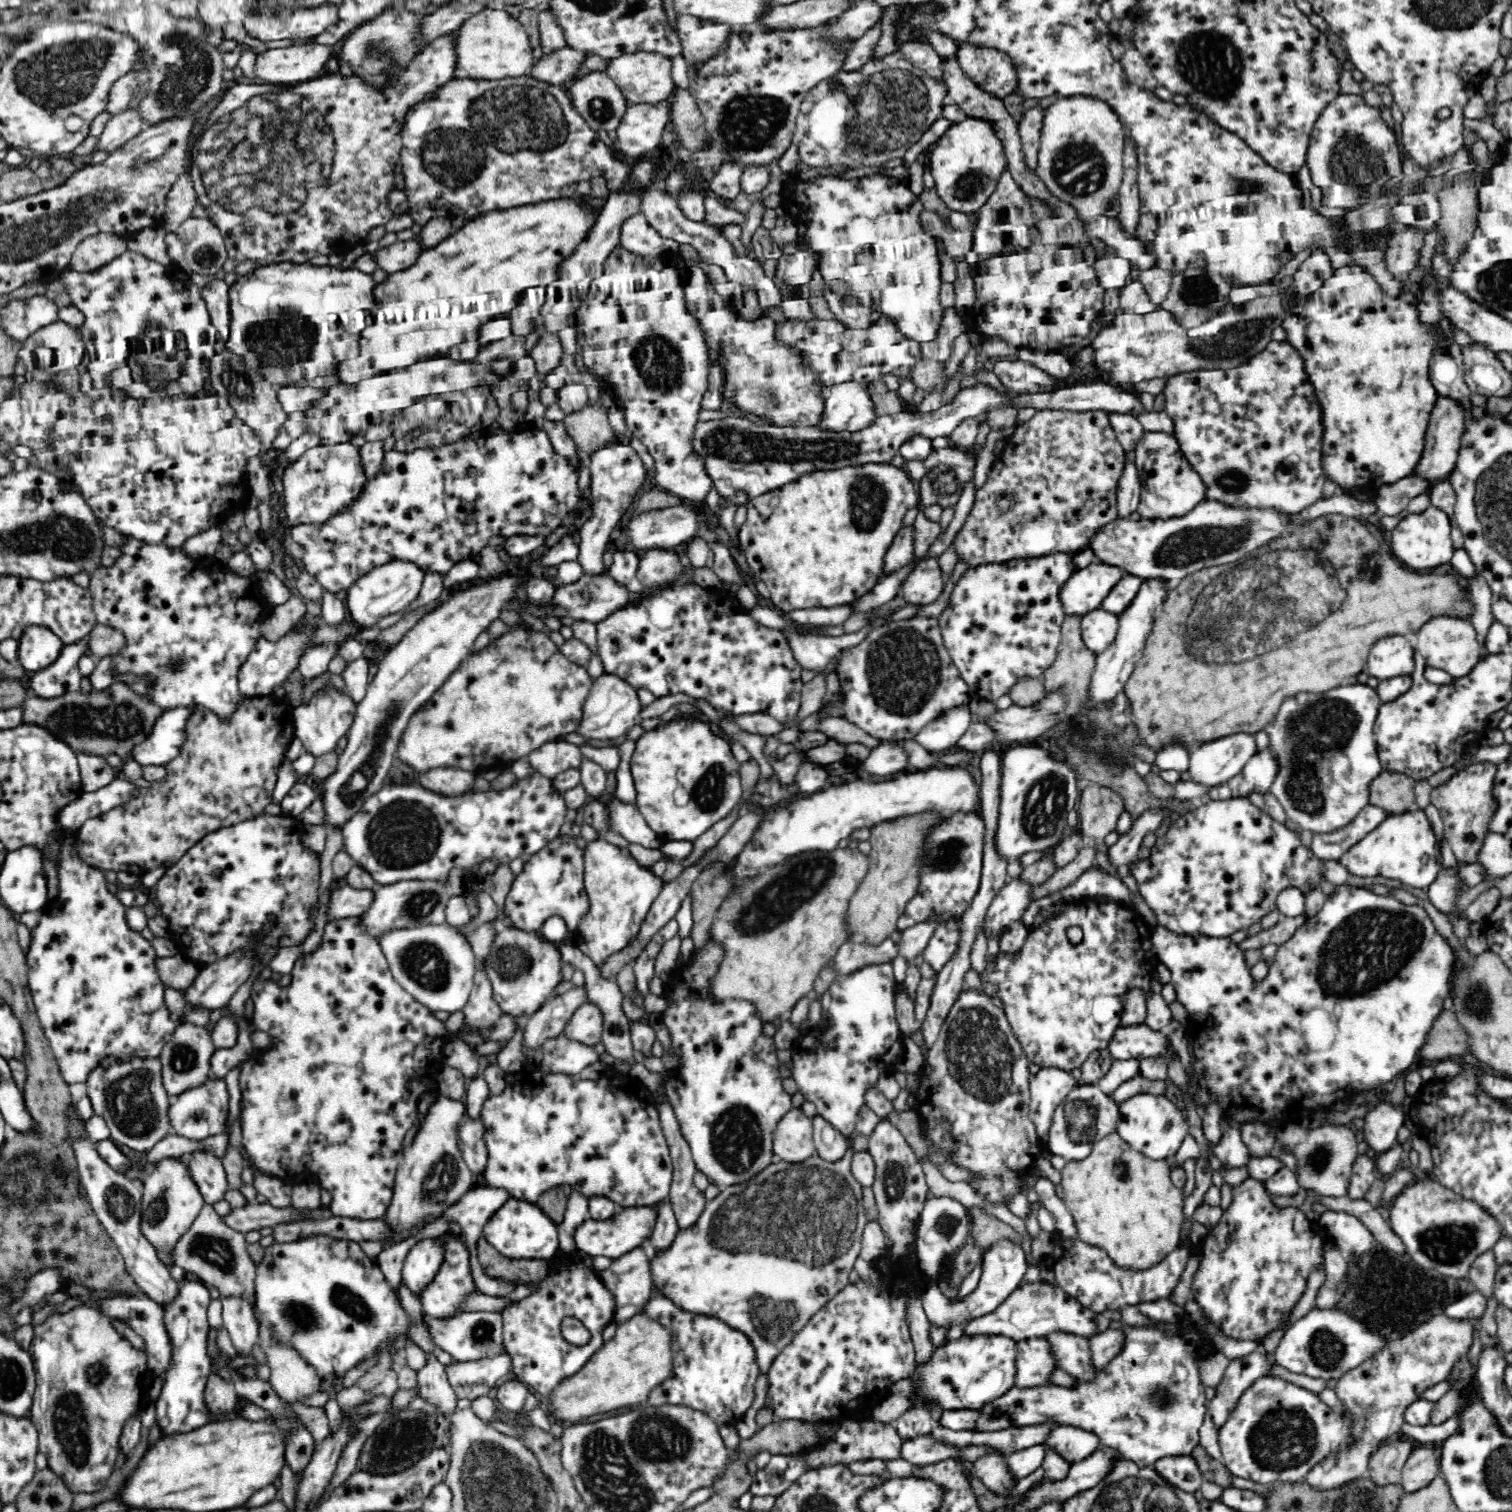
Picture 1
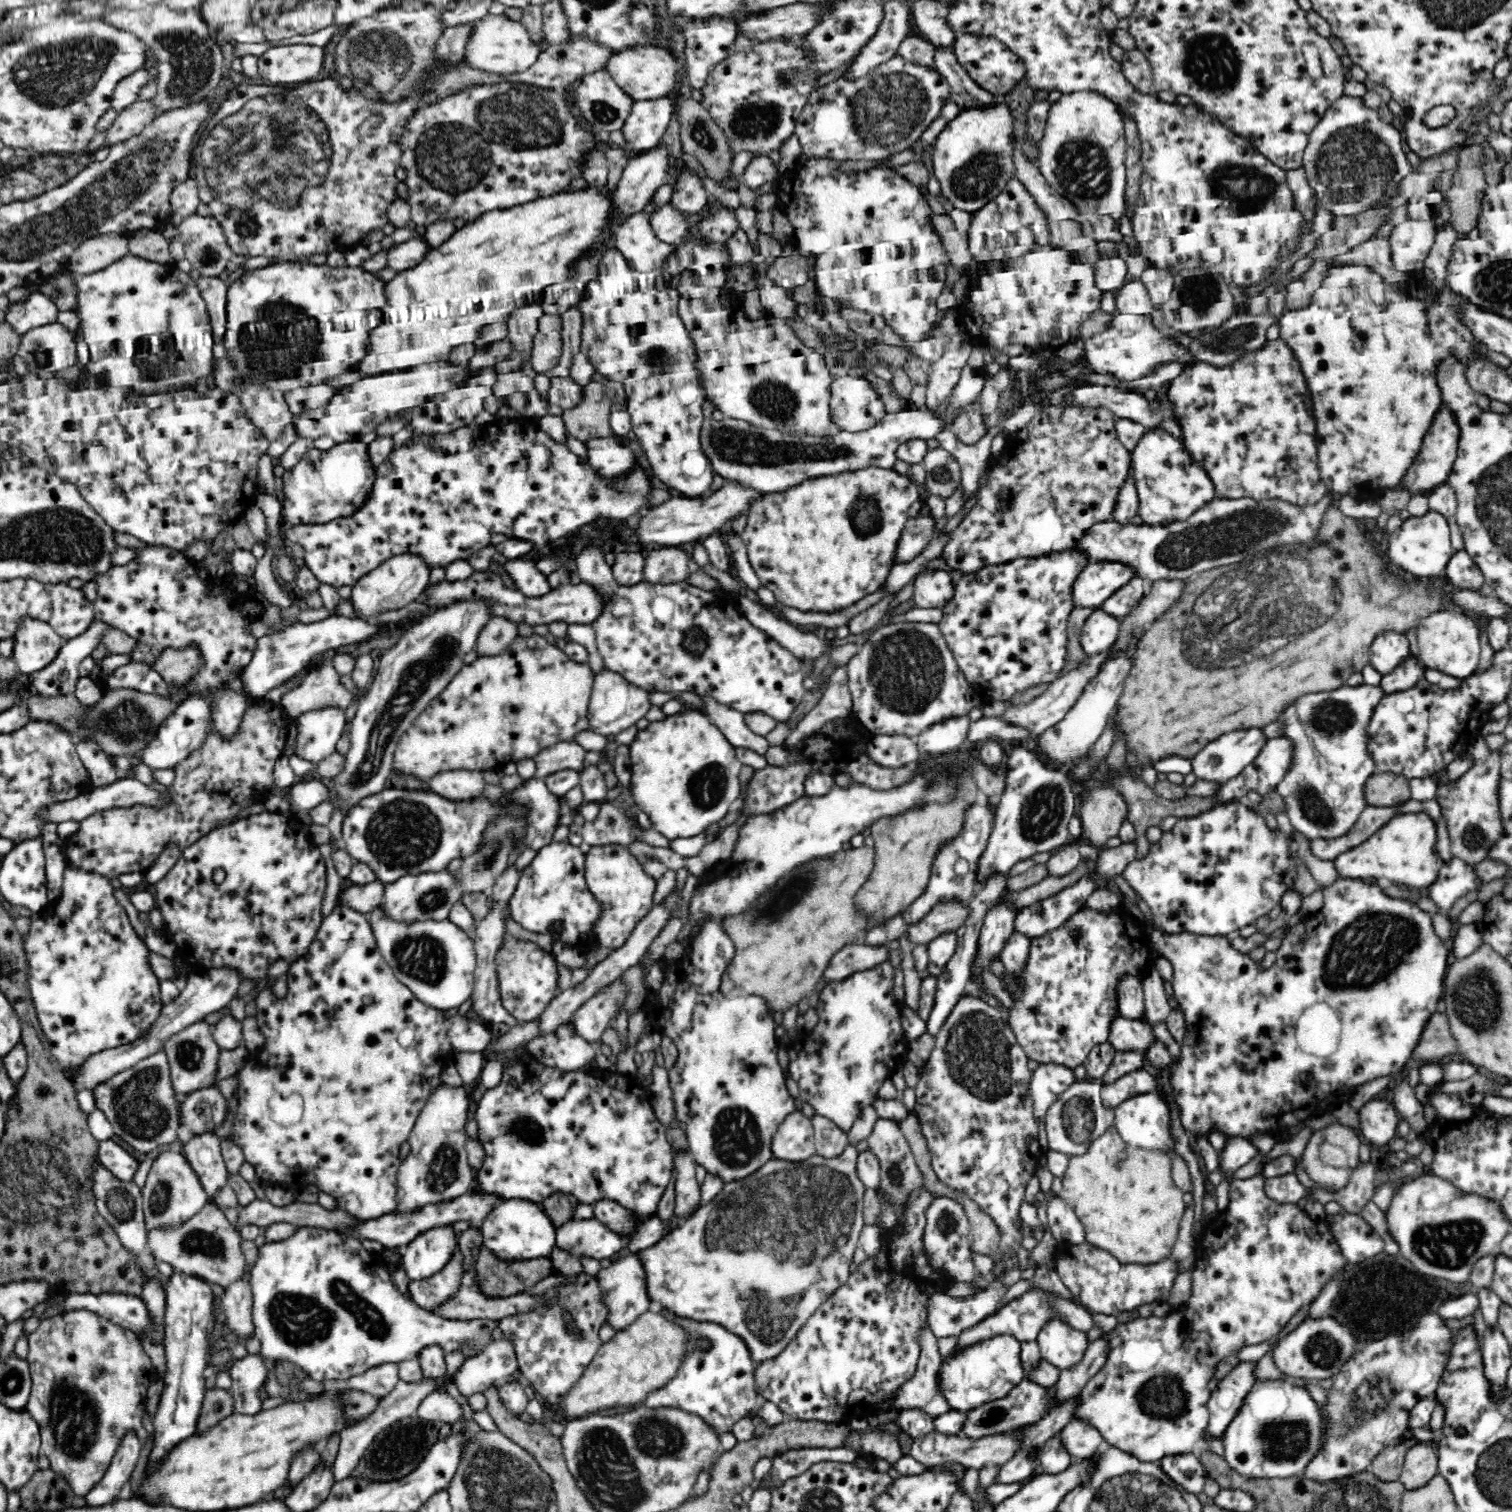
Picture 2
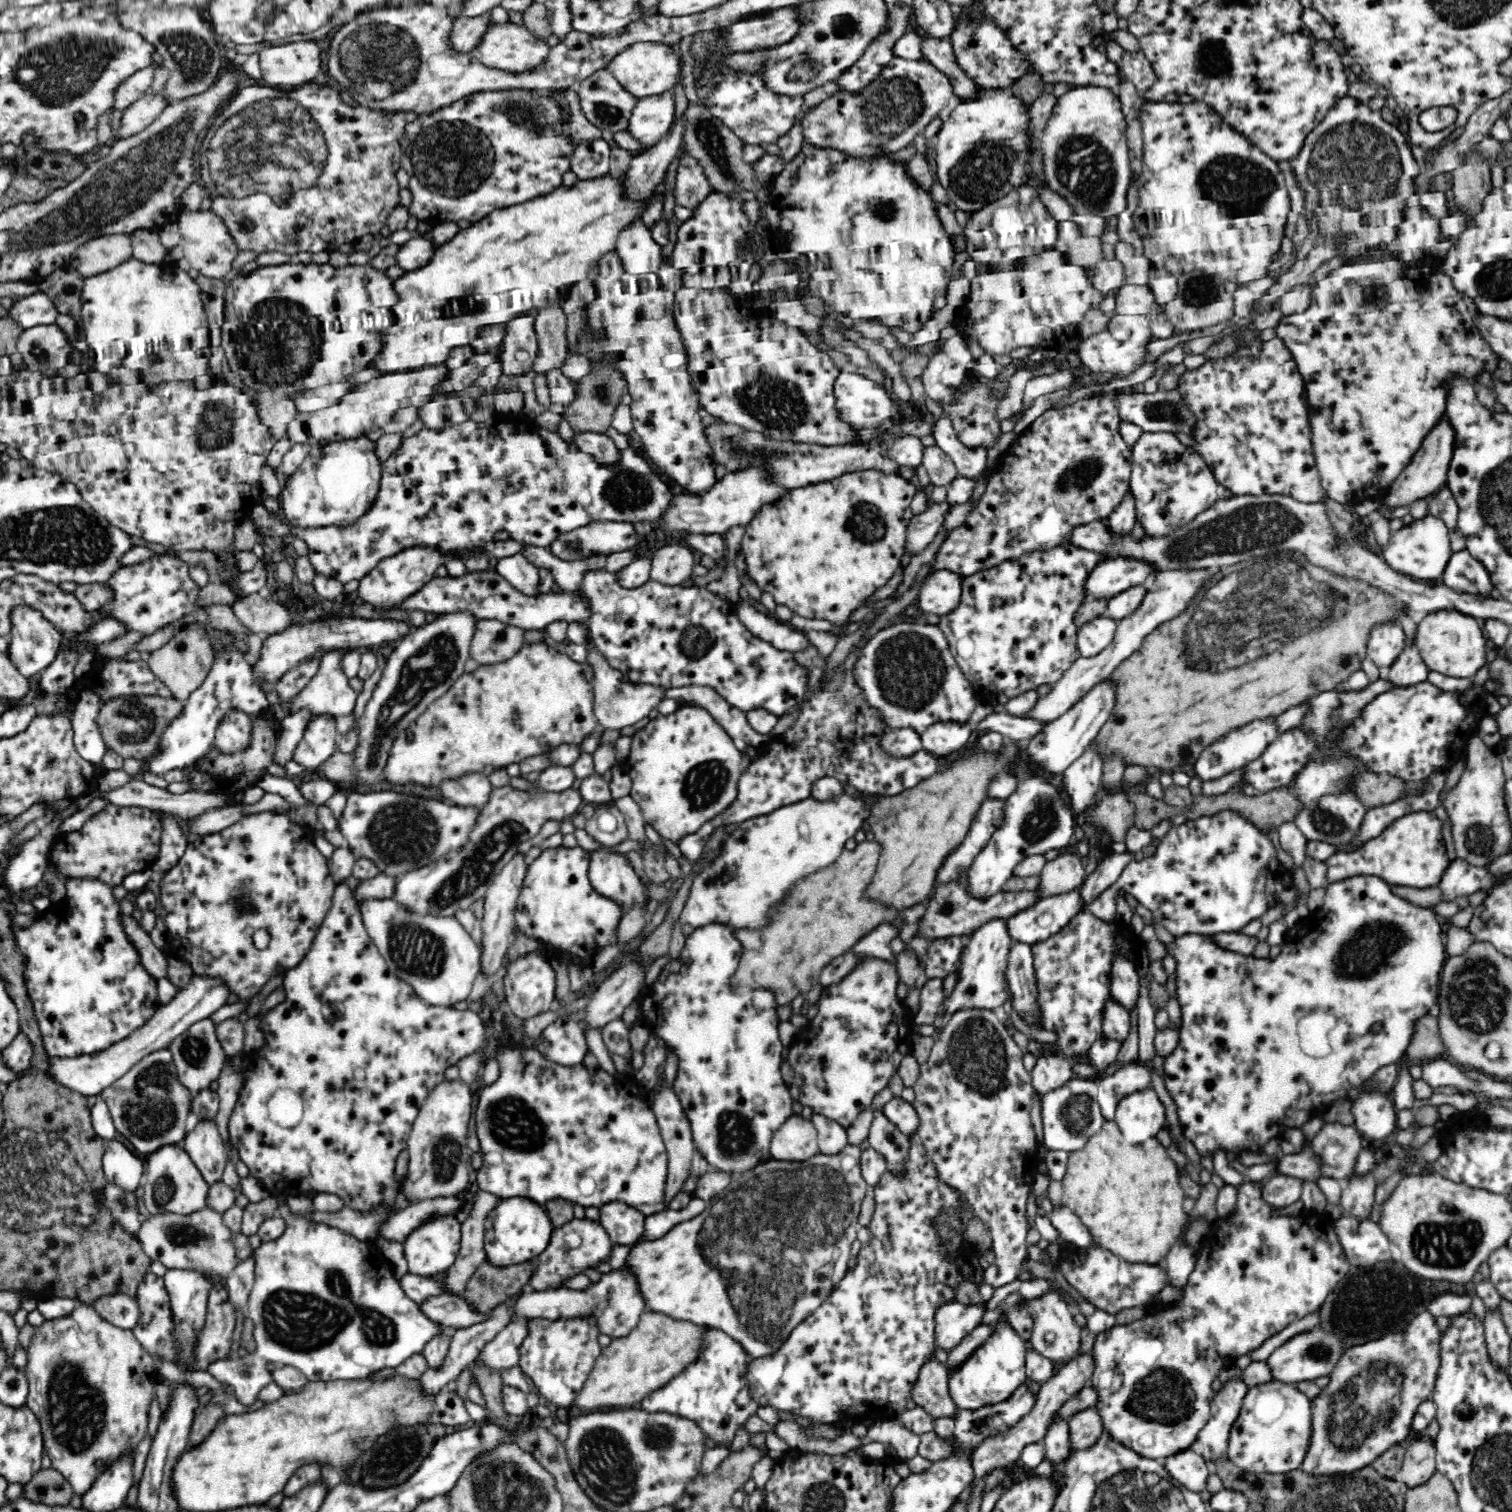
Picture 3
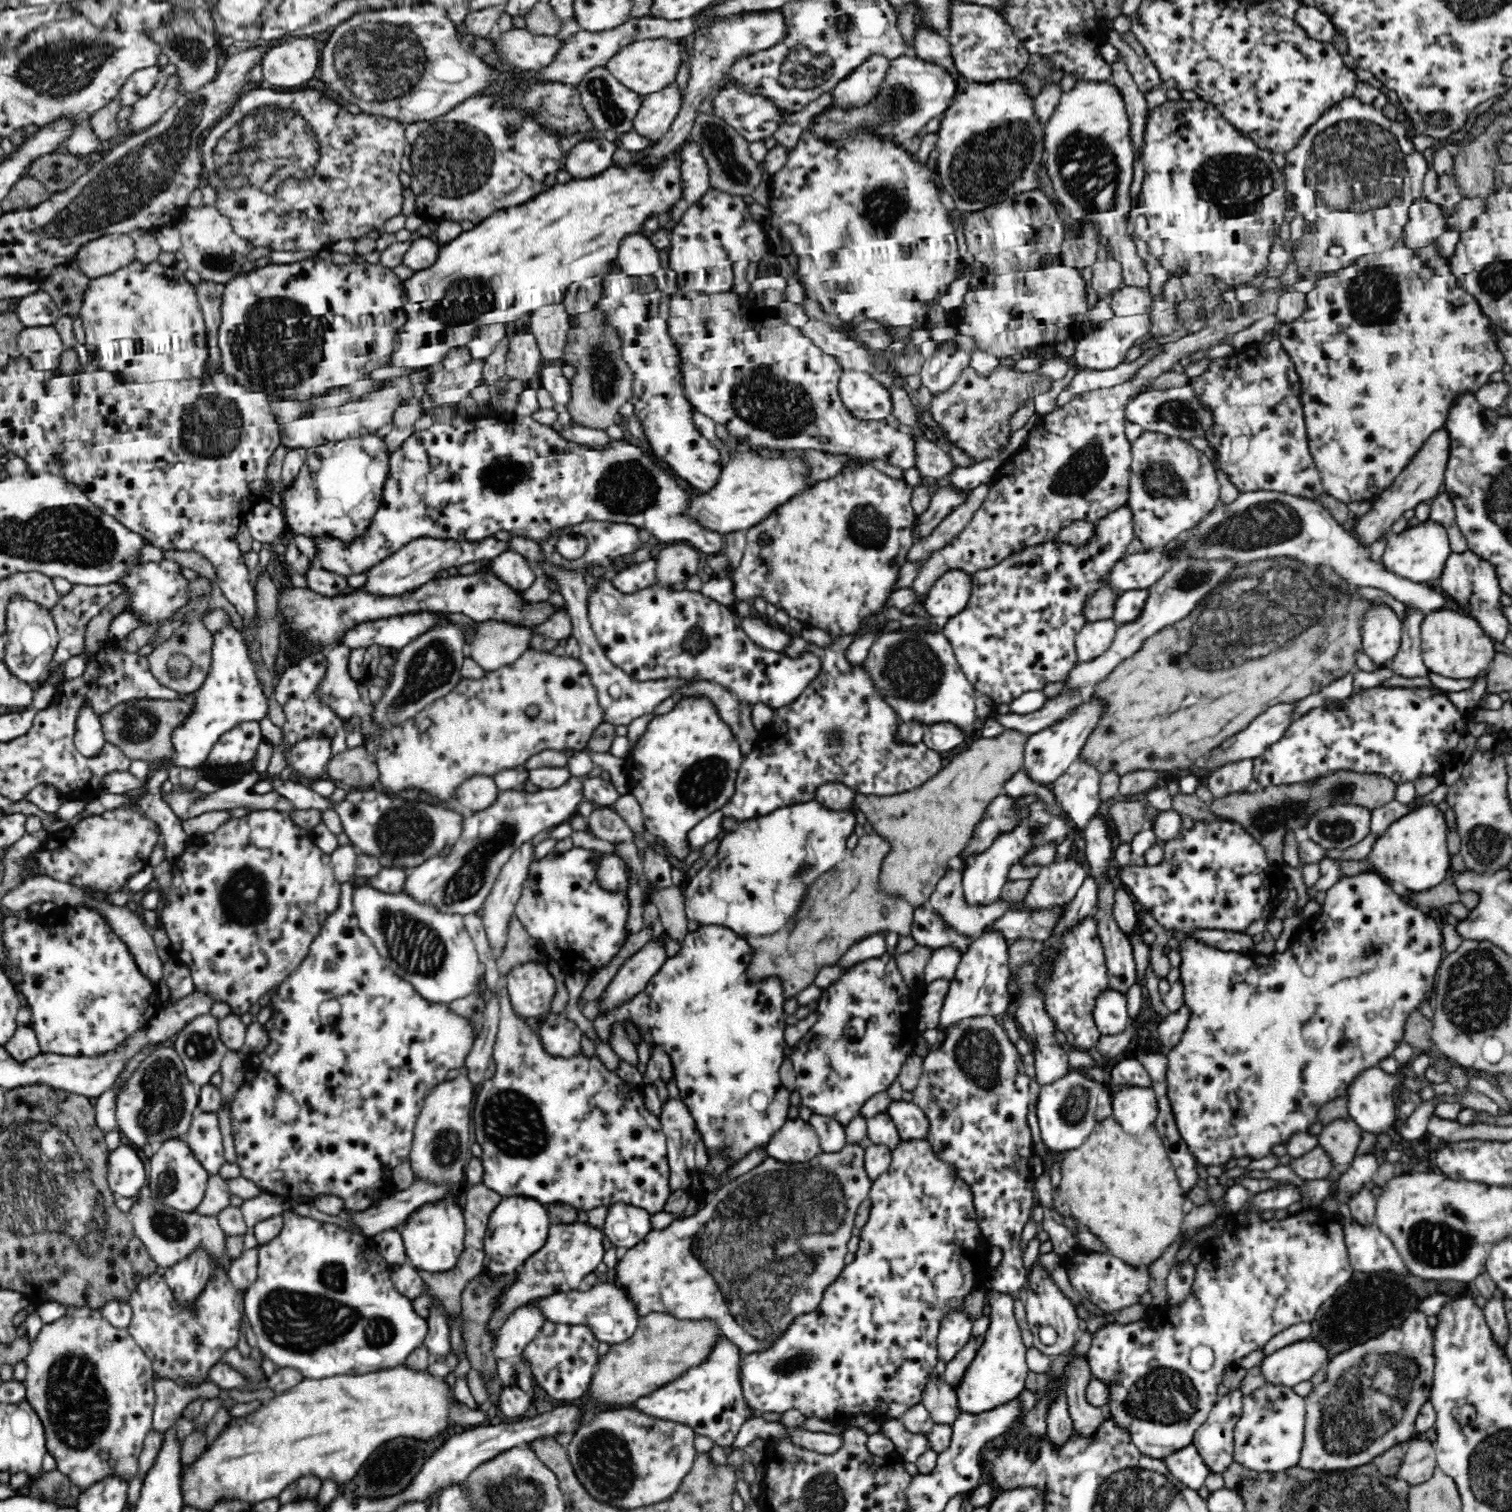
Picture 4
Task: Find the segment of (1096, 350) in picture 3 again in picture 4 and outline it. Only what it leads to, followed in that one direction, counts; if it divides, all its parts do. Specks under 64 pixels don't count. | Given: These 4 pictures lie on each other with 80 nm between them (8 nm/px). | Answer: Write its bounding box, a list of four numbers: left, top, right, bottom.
[1074,313,1150,370]

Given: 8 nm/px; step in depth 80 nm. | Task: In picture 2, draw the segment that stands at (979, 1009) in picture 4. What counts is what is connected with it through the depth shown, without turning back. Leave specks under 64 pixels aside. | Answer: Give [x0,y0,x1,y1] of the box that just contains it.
[961,901,1017,1002]

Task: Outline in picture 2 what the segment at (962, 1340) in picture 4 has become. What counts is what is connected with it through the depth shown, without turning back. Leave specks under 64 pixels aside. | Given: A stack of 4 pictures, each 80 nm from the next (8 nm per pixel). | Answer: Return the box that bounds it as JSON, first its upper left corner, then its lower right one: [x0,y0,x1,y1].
[929,1265,1021,1339]

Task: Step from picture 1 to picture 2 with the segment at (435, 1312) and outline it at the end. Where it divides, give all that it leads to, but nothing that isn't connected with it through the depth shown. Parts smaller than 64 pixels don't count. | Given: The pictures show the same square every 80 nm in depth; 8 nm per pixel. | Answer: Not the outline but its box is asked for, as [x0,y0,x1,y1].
[408,1250,463,1310]

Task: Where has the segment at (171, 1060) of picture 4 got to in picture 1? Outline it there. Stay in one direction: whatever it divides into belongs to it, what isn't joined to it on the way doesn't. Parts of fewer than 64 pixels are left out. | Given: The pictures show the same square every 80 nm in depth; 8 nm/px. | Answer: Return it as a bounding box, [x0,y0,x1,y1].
[87,1057,172,1152]

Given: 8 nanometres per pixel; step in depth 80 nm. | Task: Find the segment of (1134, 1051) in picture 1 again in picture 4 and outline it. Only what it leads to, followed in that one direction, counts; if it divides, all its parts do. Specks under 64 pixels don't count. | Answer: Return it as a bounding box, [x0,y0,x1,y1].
[1091,986,1130,1035]

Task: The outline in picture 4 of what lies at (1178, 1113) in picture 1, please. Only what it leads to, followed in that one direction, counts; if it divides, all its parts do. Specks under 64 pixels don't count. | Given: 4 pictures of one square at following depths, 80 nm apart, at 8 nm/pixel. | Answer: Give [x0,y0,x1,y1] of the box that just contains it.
[1111,1084,1158,1135]

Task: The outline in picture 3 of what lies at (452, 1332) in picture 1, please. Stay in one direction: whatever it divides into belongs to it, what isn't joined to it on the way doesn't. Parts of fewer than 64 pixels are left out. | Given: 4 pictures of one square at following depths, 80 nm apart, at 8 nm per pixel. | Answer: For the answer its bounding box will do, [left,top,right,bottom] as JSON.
[206,1198,448,1407]

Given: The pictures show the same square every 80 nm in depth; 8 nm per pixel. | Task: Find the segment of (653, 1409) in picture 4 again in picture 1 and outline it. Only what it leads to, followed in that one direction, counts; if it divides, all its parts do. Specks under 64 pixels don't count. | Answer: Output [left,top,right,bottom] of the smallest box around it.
[642,1292,760,1427]

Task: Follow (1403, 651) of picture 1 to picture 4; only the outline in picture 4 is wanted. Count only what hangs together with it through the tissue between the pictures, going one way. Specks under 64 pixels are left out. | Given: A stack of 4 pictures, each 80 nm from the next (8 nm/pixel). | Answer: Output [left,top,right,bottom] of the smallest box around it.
[1360,601,1401,664]

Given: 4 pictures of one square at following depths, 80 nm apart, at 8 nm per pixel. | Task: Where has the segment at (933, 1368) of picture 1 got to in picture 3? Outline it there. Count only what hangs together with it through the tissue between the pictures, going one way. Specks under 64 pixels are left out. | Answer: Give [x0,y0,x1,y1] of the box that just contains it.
[948,1310,1027,1411]

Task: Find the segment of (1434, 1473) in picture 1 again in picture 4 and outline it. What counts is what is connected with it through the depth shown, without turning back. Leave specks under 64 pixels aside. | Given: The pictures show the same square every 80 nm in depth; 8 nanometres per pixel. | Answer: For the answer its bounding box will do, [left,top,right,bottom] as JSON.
[1396,1436,1437,1485]

